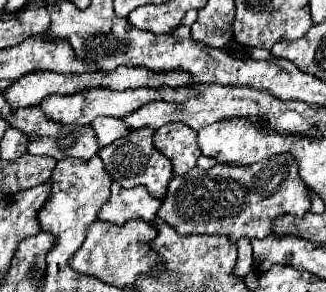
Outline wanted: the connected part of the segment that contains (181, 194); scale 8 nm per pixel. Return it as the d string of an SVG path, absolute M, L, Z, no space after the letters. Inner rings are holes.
M274 155L248 167L224 163L218 163L206 171L194 167L192 171L188 171L188 175L172 177L164 201L166 203L162 203L162 207L158 209L158 217L172 225L180 235L228 235L232 241L238 241L240 237L264 239L272 235L272 221L276 217L304 215L310 211L310 187L300 179L298 163L296 159L292 159L292 155Z

